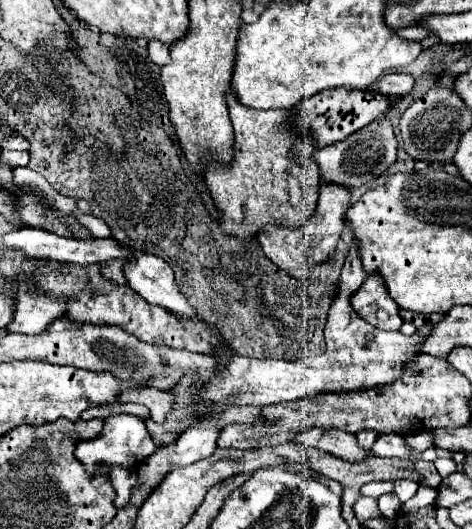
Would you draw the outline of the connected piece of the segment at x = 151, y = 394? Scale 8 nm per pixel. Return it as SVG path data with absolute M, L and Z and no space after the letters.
M126 389L122 397L118 397L120 403L142 403L148 407L150 417L154 423L164 423L166 413L170 413L170 405L174 405L174 395L160 391L160 389Z

